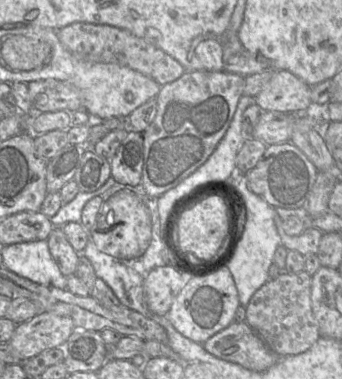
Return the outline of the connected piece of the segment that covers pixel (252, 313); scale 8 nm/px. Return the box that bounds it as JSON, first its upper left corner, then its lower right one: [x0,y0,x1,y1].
[245,270,321,356]

